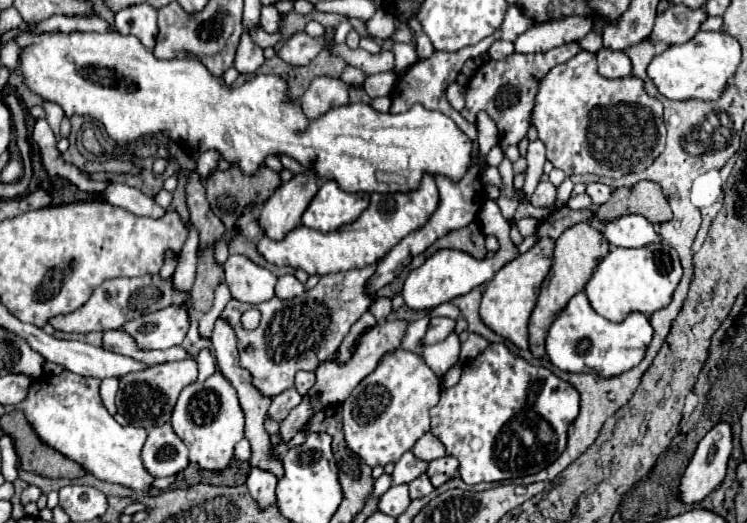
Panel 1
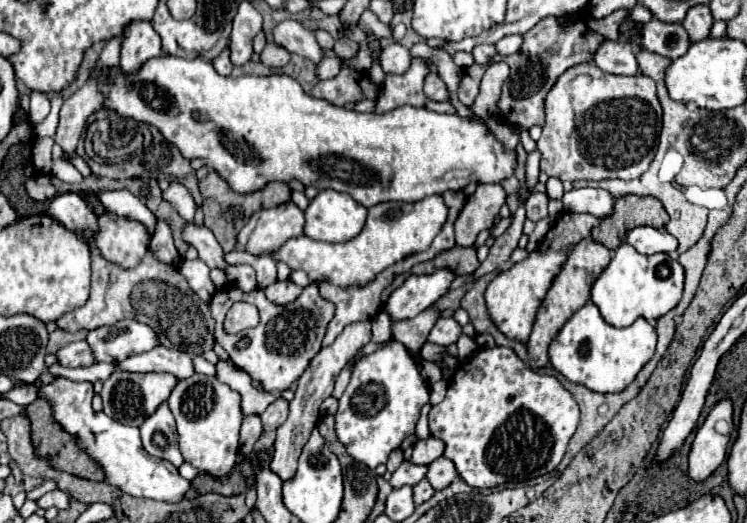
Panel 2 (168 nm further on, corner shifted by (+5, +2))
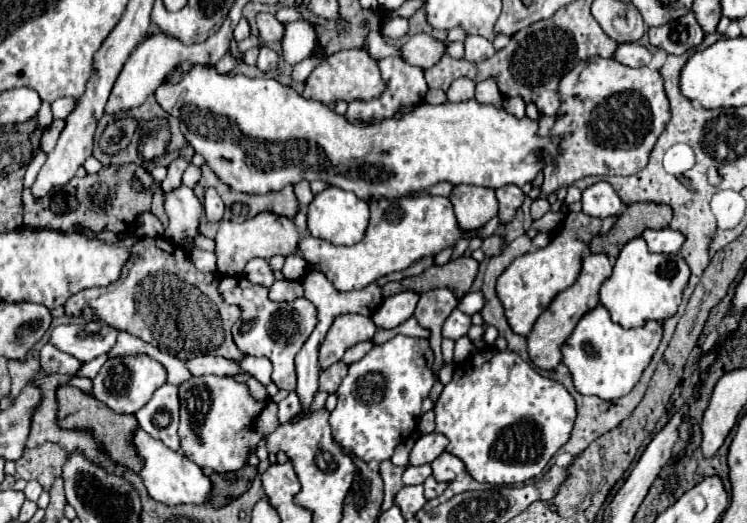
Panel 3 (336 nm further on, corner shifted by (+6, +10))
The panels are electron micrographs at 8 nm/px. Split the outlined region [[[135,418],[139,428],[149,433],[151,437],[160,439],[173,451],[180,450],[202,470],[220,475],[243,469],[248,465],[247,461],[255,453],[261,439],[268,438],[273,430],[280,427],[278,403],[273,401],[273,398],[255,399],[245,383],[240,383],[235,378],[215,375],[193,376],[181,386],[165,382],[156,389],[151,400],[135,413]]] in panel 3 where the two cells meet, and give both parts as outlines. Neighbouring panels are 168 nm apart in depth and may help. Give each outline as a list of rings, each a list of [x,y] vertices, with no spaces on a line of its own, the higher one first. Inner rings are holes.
[[[215,375],[193,376],[179,386],[179,399],[180,452],[207,472],[226,475],[226,473],[235,473],[243,469],[245,465],[248,465],[247,461],[255,453],[261,439],[268,438],[273,430],[280,427],[278,403],[273,401],[273,398],[255,399],[249,387],[245,383],[236,381],[235,378],[216,377]]]
[[[165,382],[156,389],[151,400],[135,413],[135,418],[139,428],[149,433],[151,437],[160,439],[173,451],[180,450],[179,386]]]

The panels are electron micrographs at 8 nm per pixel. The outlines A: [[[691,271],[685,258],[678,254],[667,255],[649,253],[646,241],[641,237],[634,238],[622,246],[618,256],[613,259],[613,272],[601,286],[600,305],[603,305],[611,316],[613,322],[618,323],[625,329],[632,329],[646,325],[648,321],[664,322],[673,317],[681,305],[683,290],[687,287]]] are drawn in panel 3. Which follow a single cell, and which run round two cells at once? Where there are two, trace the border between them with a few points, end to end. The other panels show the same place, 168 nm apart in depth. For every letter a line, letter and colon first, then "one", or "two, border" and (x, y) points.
A: one

